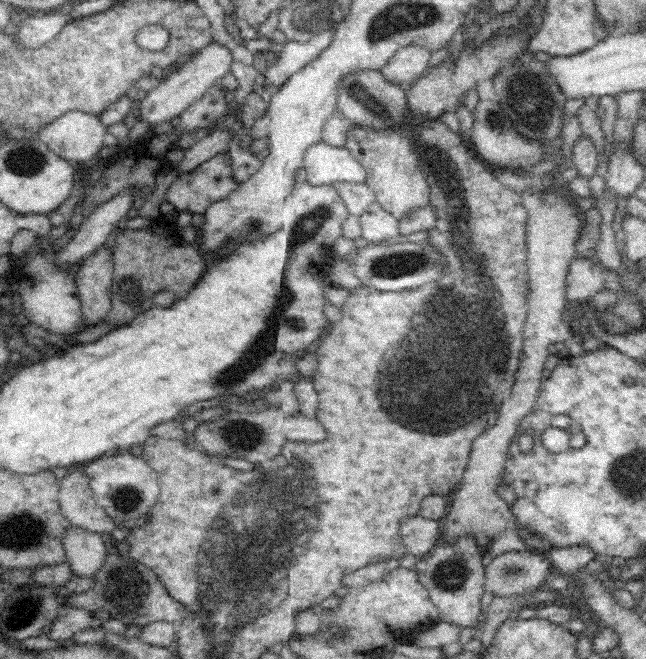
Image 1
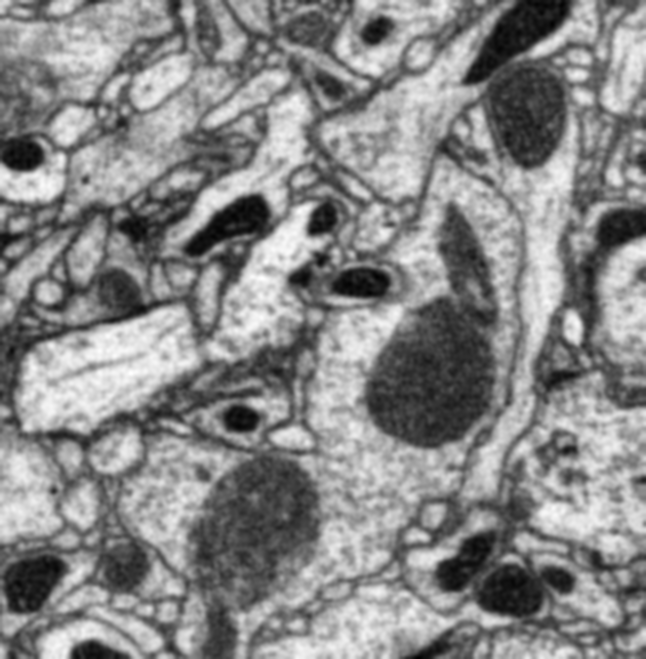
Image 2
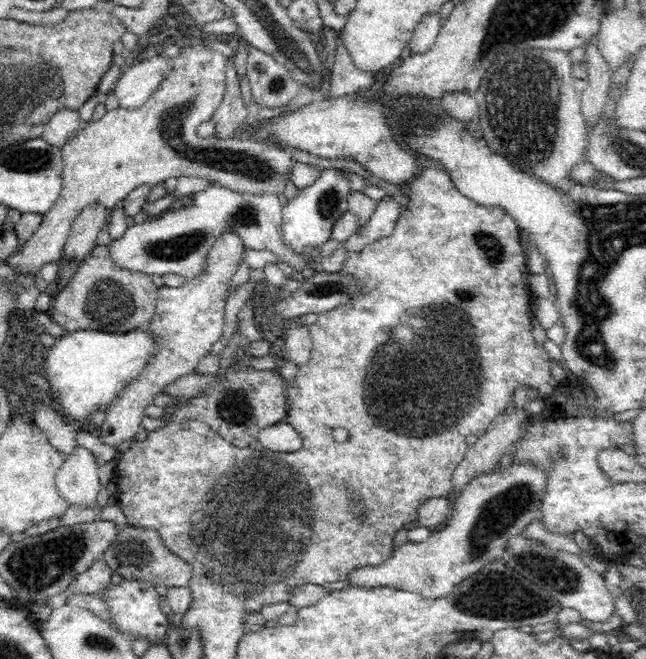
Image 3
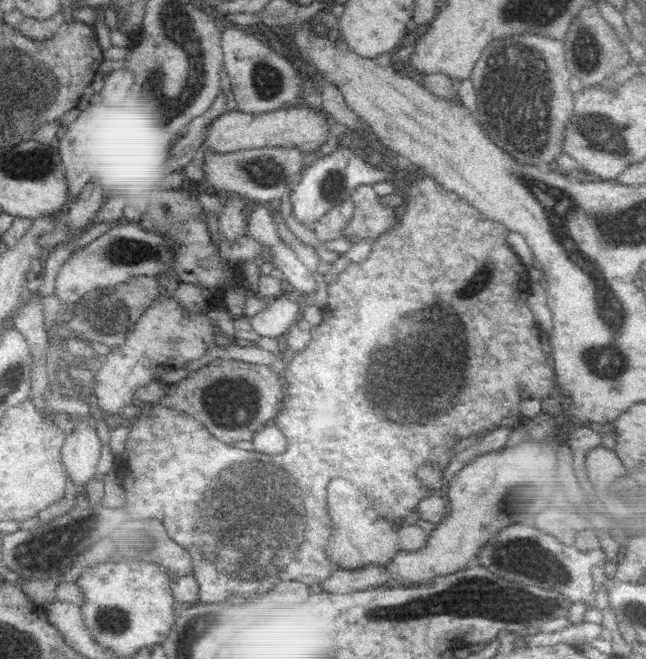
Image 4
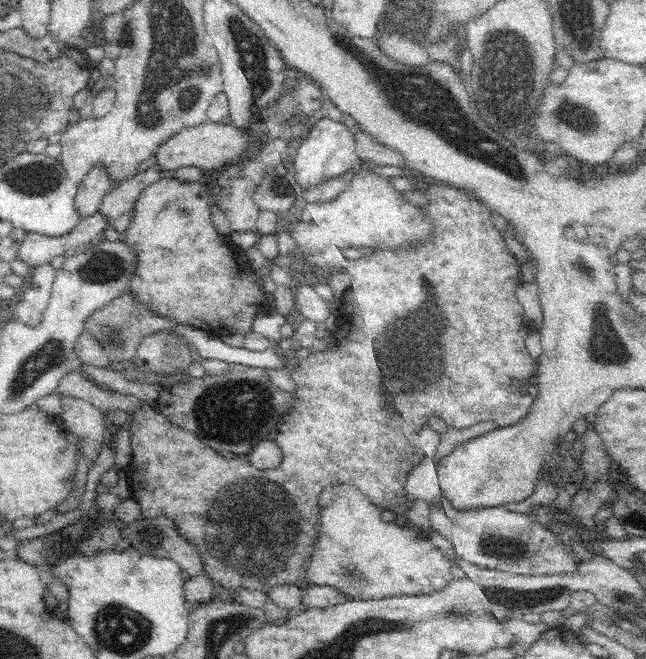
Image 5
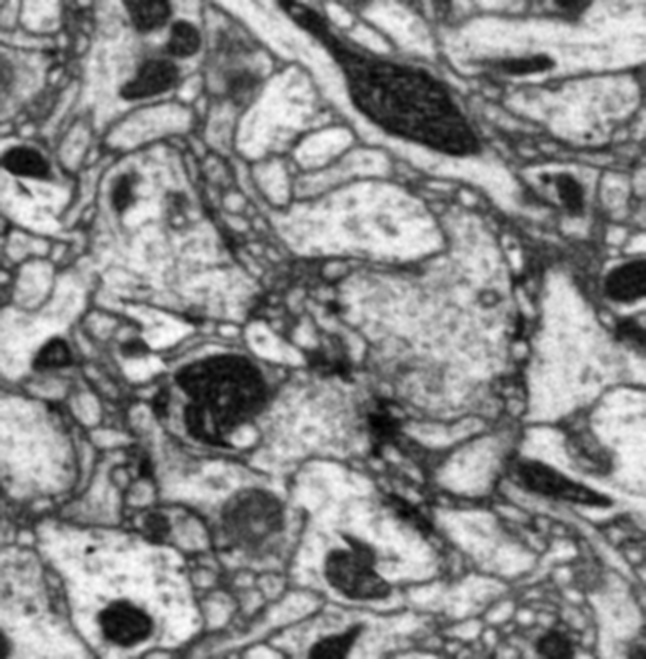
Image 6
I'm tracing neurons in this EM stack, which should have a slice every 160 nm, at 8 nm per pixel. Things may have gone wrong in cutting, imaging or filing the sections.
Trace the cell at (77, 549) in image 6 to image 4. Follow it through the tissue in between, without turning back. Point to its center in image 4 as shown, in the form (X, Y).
(128, 606)

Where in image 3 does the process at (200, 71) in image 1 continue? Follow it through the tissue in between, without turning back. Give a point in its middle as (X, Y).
(136, 86)

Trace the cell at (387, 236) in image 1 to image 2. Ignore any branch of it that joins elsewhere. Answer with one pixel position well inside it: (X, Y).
(377, 227)

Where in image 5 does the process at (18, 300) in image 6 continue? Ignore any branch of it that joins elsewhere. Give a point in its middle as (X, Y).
(36, 296)

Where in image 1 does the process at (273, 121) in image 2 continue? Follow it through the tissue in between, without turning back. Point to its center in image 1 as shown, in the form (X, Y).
(421, 0)

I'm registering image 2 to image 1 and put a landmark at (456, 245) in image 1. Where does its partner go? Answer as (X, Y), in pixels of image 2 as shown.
(458, 258)

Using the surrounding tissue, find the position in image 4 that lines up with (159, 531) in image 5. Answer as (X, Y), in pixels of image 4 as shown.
(153, 520)

